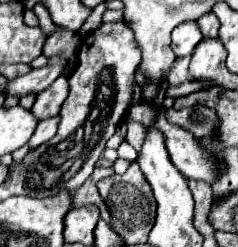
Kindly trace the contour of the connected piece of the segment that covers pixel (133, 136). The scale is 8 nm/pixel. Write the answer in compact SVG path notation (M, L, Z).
M128 122L128 134L126 134L126 140L136 148L136 152L140 152L140 136L146 134L146 128L142 124L134 124L134 122Z

